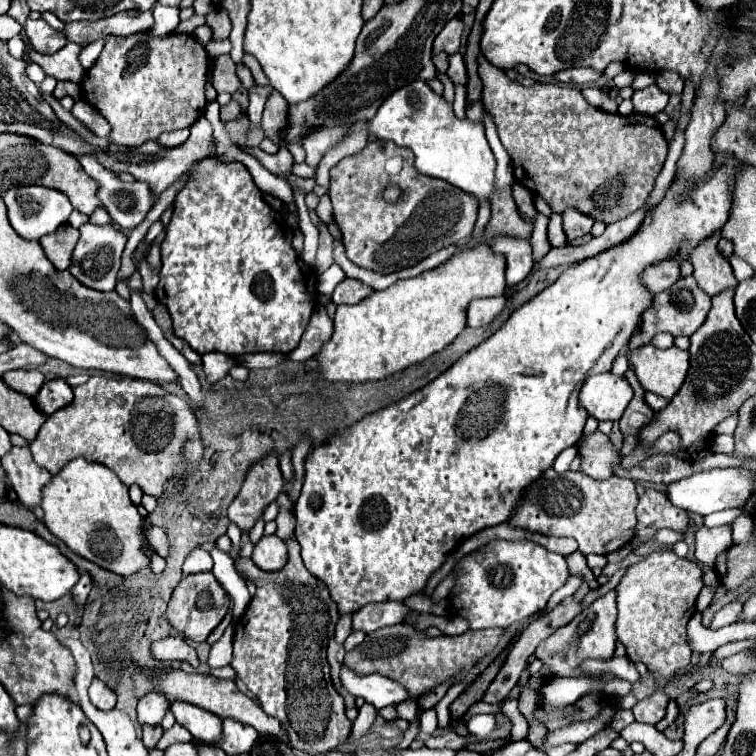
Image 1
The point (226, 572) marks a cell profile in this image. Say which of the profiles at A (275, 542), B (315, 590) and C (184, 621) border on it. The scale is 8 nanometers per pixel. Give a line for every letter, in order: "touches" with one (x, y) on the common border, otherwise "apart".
A: apart
B: touches (243, 613)
C: touches (221, 585)

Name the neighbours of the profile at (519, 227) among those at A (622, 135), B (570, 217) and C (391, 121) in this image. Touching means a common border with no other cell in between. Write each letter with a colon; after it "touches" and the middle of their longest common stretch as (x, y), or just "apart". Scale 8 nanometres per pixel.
A: touches (502, 145)
B: apart
C: touches (495, 160)

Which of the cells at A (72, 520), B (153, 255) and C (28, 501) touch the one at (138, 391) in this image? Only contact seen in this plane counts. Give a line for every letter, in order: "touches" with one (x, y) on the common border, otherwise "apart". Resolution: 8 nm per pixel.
A: touches (95, 462)
B: apart
C: touches (36, 462)

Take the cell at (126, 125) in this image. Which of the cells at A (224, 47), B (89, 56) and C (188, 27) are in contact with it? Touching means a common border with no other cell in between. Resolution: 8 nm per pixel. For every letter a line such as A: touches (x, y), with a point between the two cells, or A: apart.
A: touches (207, 53)
B: touches (98, 56)
C: touches (181, 34)

